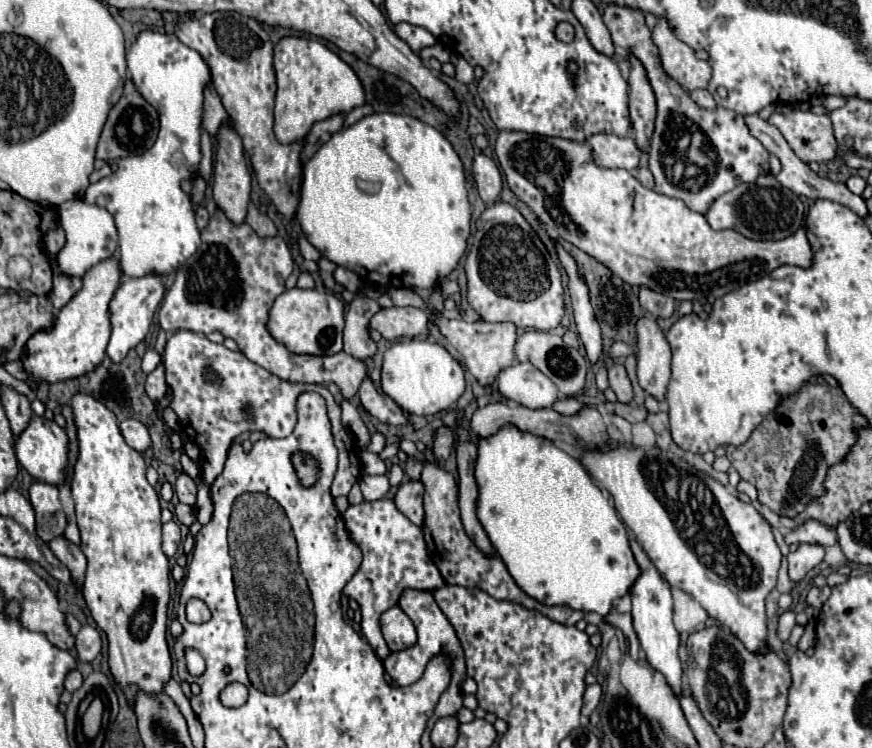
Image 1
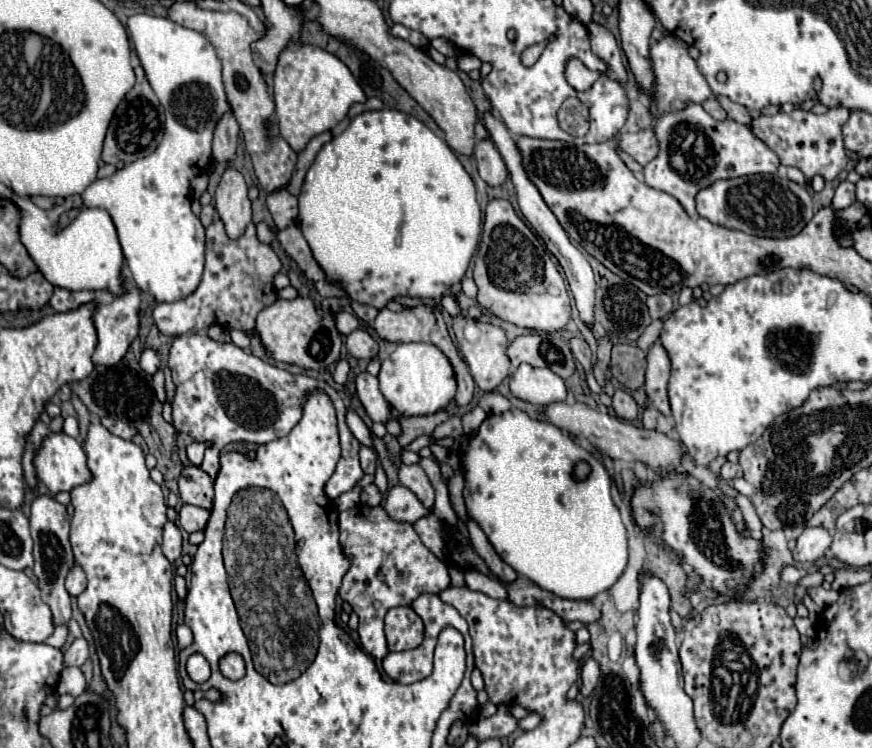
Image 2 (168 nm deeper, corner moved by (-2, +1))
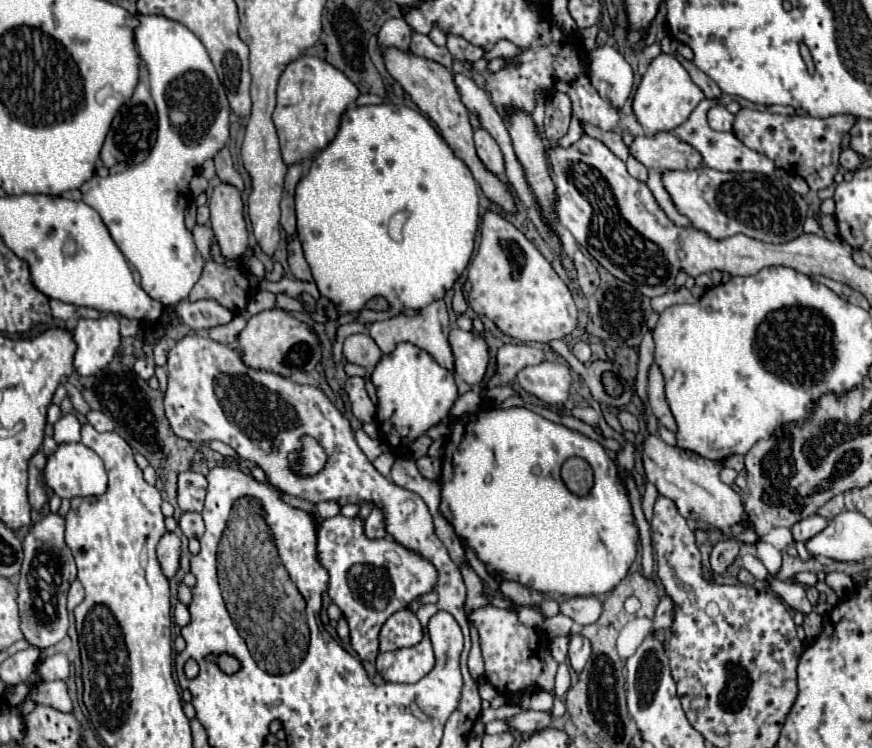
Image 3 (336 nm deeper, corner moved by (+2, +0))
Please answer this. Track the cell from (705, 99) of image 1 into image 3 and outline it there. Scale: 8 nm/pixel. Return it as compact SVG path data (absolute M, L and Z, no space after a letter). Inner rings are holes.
M714 106L708 110L708 124L712 130L732 130L734 114L730 114L726 106Z

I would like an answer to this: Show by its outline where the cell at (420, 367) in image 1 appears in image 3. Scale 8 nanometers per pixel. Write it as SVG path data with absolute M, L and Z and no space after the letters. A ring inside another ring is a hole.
M398 344L394 352L384 354L376 366L376 370L370 376L372 384L376 386L376 396L378 396L378 426L380 434L386 444L392 444L390 448L394 452L406 450L406 442L416 440L422 436L430 426L442 422L448 418L448 412L452 404L458 398L458 388L454 382L454 376L438 366L434 358L426 352L420 350L414 344ZM388 402L390 402L390 424L388 424Z

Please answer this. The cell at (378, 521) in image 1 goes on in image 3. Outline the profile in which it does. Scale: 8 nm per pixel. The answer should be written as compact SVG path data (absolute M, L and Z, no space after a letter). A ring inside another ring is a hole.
M338 514L334 518L322 520L322 524L318 528L318 558L320 558L322 566L330 572L328 596L332 598L332 602L336 606L340 606L340 610L344 612L344 618L348 620L350 644L356 650L356 654L368 662L374 662L378 656L378 644L380 644L378 634L380 634L382 624L394 612L408 608L416 598L432 592L438 582L438 572L432 566L432 562L422 558L422 554L418 554L416 550L404 548L402 544L394 542L394 538L380 538L380 540L366 538L364 520L360 516L346 518L346 516Z

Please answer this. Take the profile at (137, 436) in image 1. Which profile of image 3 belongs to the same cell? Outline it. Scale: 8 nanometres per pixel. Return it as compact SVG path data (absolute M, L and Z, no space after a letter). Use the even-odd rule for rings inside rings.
M91 410L86 418L98 432L112 432L114 430L114 422L112 422L112 417L109 414Z

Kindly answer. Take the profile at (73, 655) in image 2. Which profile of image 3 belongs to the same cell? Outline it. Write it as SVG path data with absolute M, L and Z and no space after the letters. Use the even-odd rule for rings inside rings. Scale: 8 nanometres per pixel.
M54 654L50 658L44 658L38 666L38 672L42 676L42 682L48 680L66 680L70 674L70 660L66 654Z

